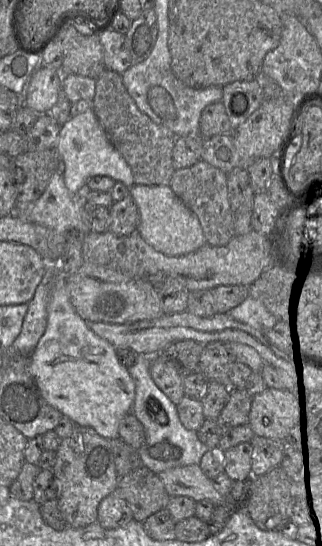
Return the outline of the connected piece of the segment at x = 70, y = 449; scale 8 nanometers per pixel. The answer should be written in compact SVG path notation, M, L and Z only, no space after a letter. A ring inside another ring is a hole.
M75 425L72 433L61 439L52 468L55 499L67 526L81 528L97 521L98 506L107 496L117 492L118 476L111 441L94 429Z

